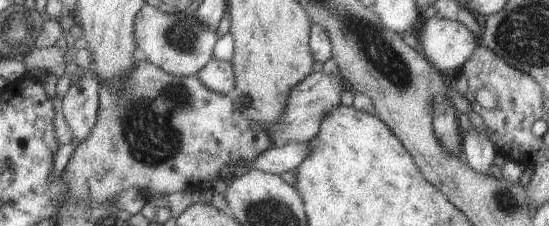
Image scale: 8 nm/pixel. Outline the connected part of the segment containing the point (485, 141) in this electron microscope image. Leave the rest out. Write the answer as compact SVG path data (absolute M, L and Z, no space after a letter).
M473 128L468 134L461 133L461 158L475 172L485 175L496 154L494 144L486 134L478 134Z

